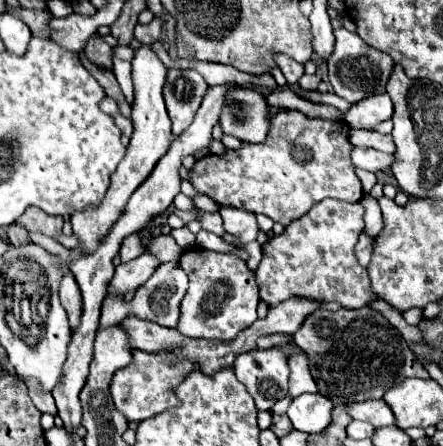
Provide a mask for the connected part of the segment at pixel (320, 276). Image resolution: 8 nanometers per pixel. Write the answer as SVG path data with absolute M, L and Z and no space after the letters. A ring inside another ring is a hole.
M323 199L313 205L309 215L293 221L281 235L267 239L263 245L263 259L255 271L259 295L267 305L277 305L287 297L307 297L317 301L339 303L345 309L367 307L379 299L371 289L367 269L357 263L355 245L365 227L365 209L361 203L341 203Z

